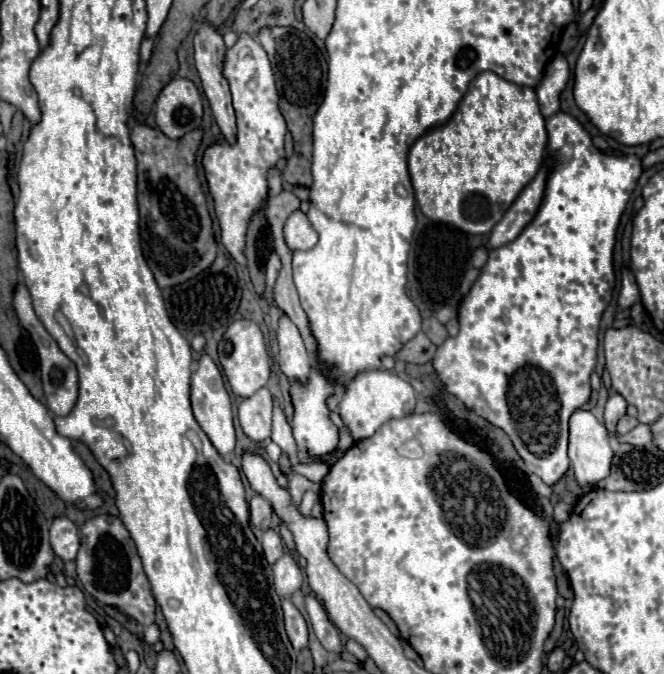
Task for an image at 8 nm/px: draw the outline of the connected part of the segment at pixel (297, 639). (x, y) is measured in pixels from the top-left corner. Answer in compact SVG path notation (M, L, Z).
M290 599L282 601L282 609L284 609L286 633L288 633L288 639L290 639L292 647L296 651L308 647L308 627L306 627L306 621L304 621L302 613L292 605Z

